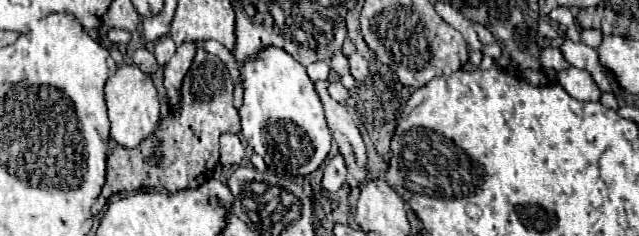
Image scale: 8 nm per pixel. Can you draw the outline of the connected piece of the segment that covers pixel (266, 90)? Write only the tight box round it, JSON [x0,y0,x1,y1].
[197,40,331,176]

